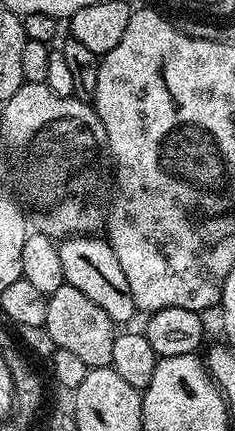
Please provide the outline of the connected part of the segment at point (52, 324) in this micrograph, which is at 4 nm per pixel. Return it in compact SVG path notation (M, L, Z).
M63 283L52 295L47 296L45 321L42 330L47 331L49 338L55 342L58 349L66 349L74 353L81 361L85 361L87 368L110 367L113 361L113 341L117 334L117 325L94 301L89 301L81 289L73 289L73 285Z

